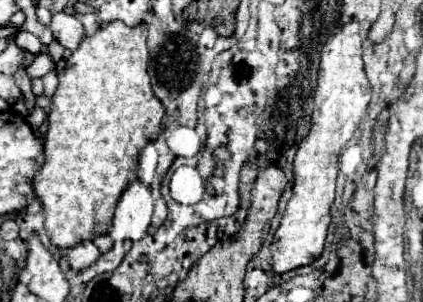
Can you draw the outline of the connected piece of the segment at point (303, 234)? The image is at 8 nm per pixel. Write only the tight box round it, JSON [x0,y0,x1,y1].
[272,21,372,273]

